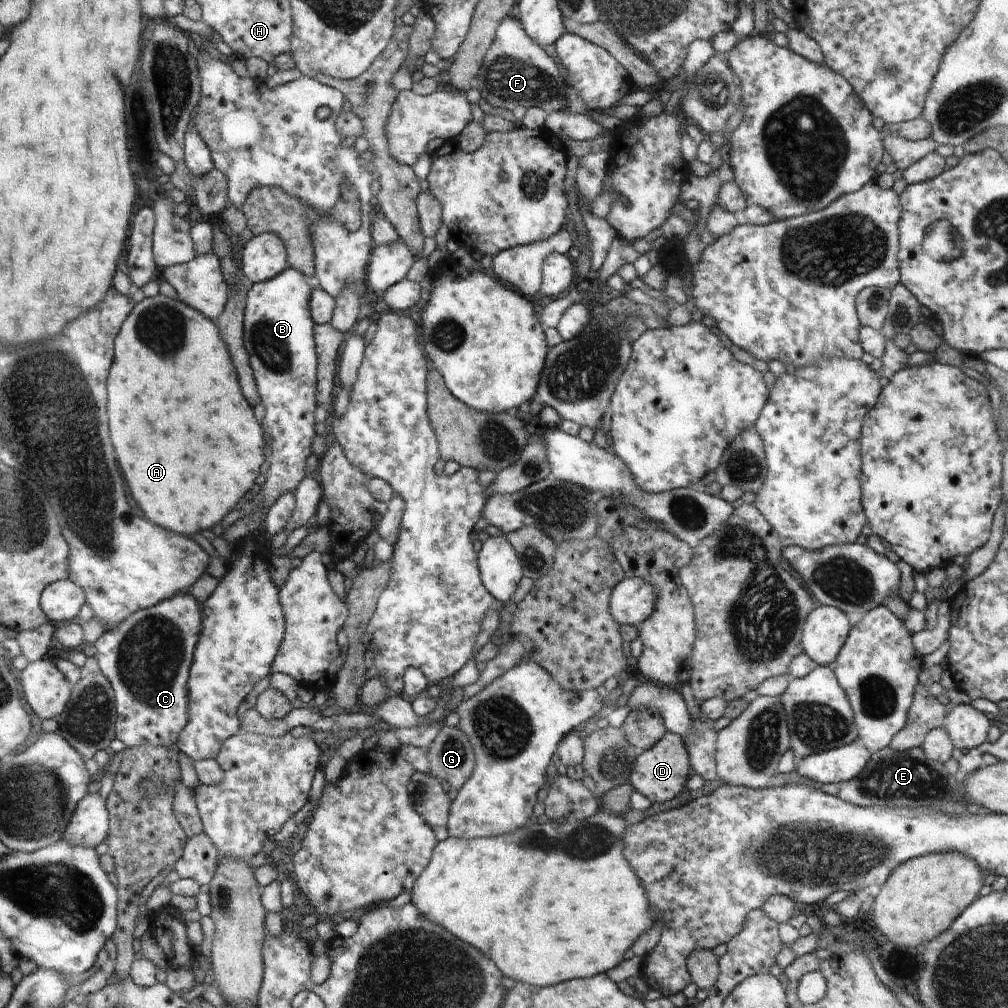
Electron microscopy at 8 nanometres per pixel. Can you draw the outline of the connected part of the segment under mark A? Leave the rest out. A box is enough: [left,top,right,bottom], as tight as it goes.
[109,293,264,536]

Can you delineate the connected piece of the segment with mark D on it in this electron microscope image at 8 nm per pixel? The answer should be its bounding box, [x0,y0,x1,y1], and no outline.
[631,733,690,804]

